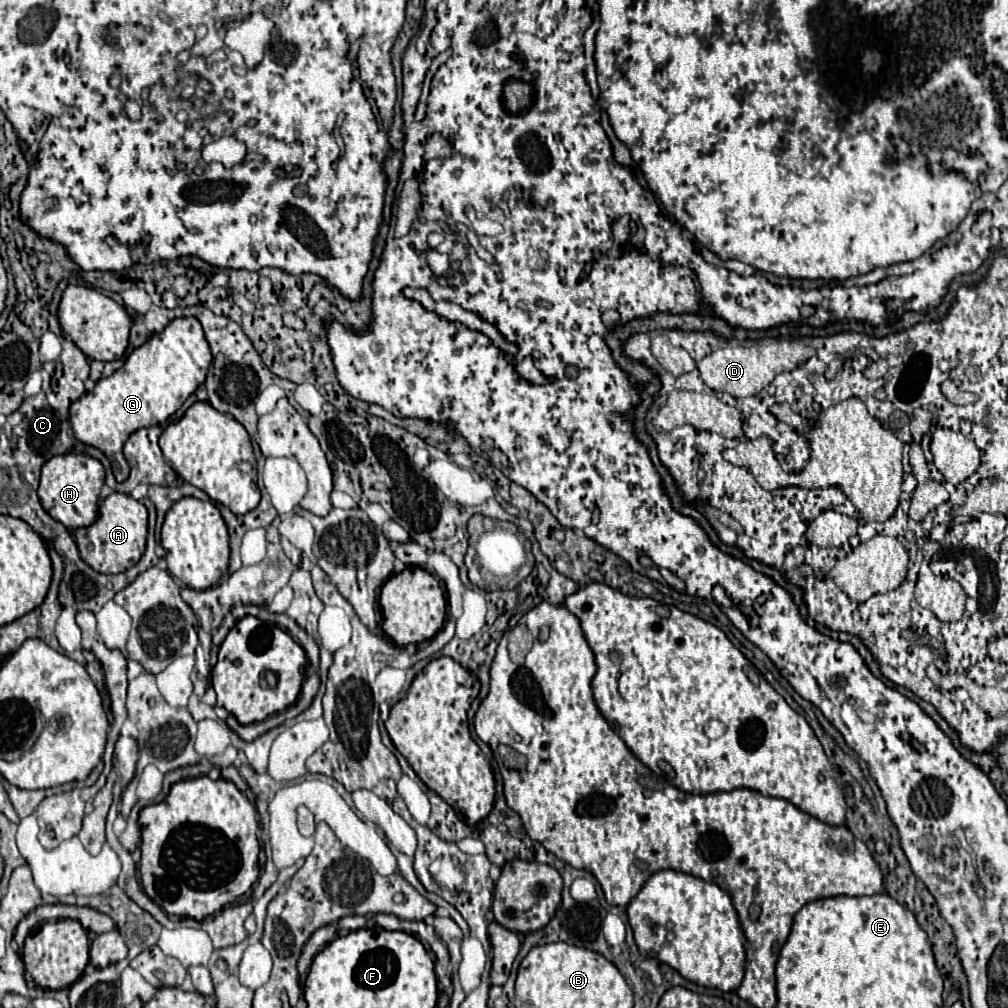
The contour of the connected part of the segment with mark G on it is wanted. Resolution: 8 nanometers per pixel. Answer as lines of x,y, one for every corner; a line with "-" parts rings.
196,318
170,320
162,332
148,338
140,348
134,348
122,368
98,380
92,392
86,392
70,404
70,422
76,438
82,444
102,450
112,462
116,480
124,482
128,478
128,462
122,446
128,436
142,426
156,426
170,418
204,384
210,364
212,352
200,322

